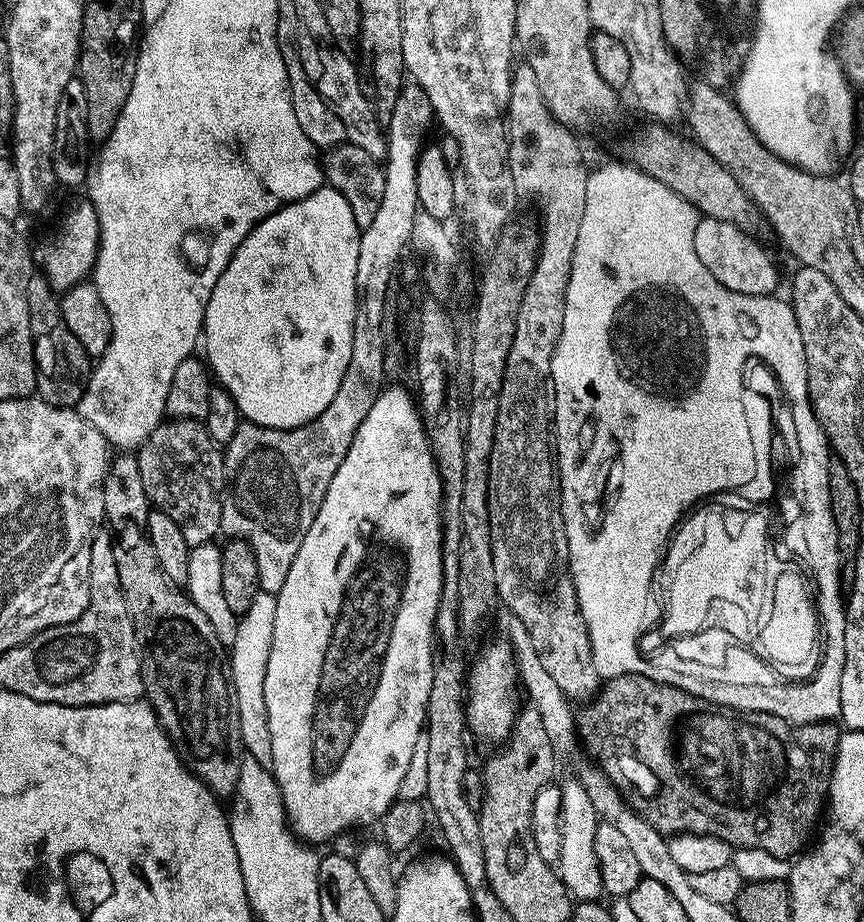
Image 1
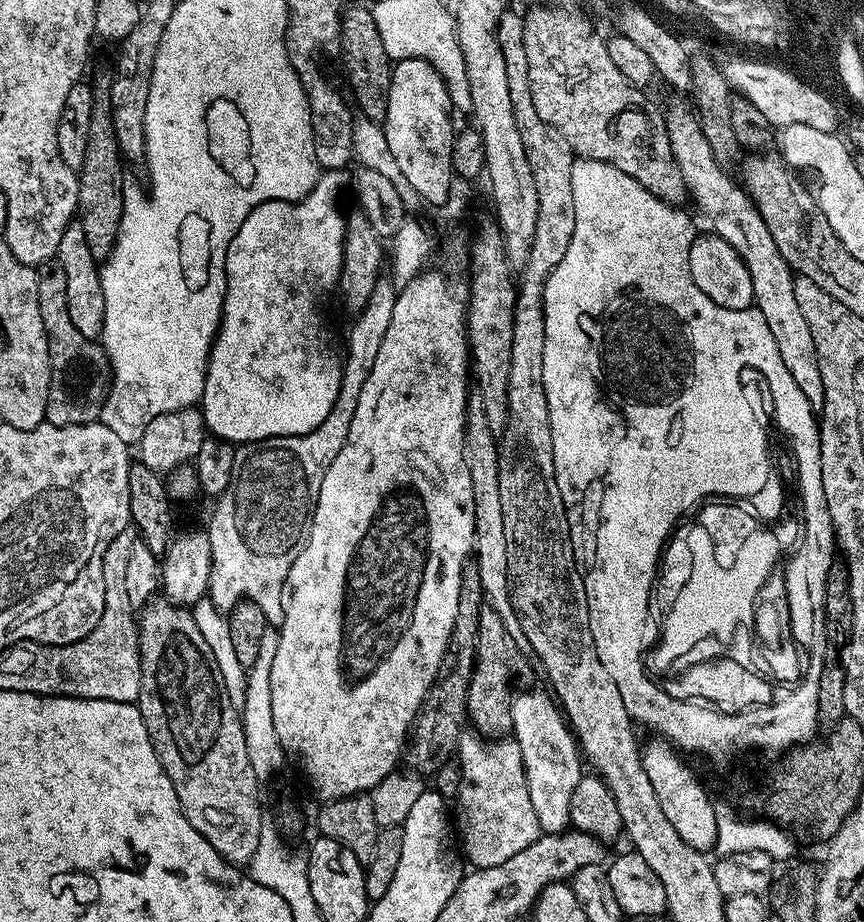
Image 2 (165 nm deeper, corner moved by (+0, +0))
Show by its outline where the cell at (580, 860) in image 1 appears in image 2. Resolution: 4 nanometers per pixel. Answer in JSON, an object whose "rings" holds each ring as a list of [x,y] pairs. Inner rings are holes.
{"rings":[[[525,690],[512,700],[512,732],[518,742],[522,762],[526,770],[526,786],[530,790],[530,802],[534,805],[534,814],[538,814],[538,826],[541,833],[563,832],[572,823],[570,818],[570,796],[574,786],[578,786],[582,775],[580,760],[582,752],[576,743],[576,737],[557,701],[547,691]]]}

